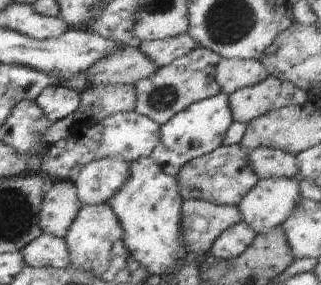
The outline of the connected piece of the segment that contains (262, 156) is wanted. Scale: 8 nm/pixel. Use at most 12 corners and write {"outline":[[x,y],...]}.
{"outline":[[259,147],[249,162],[260,179],[298,177],[296,155]]}

